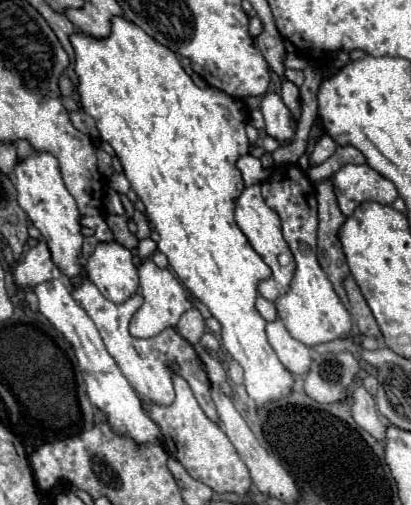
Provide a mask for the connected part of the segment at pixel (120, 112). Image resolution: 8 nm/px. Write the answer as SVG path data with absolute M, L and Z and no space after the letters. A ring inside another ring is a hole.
M112 17L110 19L112 23L112 29L110 29L110 35L104 37L104 39L96 39L96 37L90 37L90 35L84 35L84 33L72 33L70 35L70 43L74 47L74 53L76 53L76 63L74 63L74 71L78 75L78 95L80 95L80 105L82 109L92 115L96 119L96 127L98 127L98 133L100 133L100 139L110 143L116 157L120 159L122 167L124 167L124 175L126 179L130 181L130 187L134 189L134 193L140 197L140 201L144 203L146 207L146 213L148 213L148 219L150 223L154 225L154 229L158 231L160 235L160 241L158 241L158 251L162 251L166 257L168 257L168 263L170 267L174 269L174 273L178 275L178 279L186 285L186 289L198 299L202 301L210 313L220 321L222 325L222 343L226 347L226 351L242 365L244 369L244 385L246 385L246 391L248 395L256 401L258 407L262 407L264 403L268 401L276 401L276 399L282 399L282 397L288 397L290 389L292 389L292 383L294 383L294 377L290 375L290 371L286 371L286 367L282 367L282 363L278 361L274 349L270 347L268 339L266 339L266 321L260 317L260 313L256 311L254 307L254 301L258 297L258 281L260 279L266 279L270 277L270 267L262 261L262 257L252 249L252 245L248 243L246 235L238 229L236 221L234 221L234 199L240 195L240 191L244 189L244 183L242 183L242 177L238 175L238 169L234 167L236 159L240 155L246 155L248 153L248 137L246 137L246 123L248 123L248 107L244 103L244 99L240 97L232 97L232 95L226 95L224 91L220 89L200 89L192 79L190 75L182 69L178 57L174 51L170 51L168 47L160 45L156 39L152 39L150 35L146 35L138 25L126 21L124 17Z

